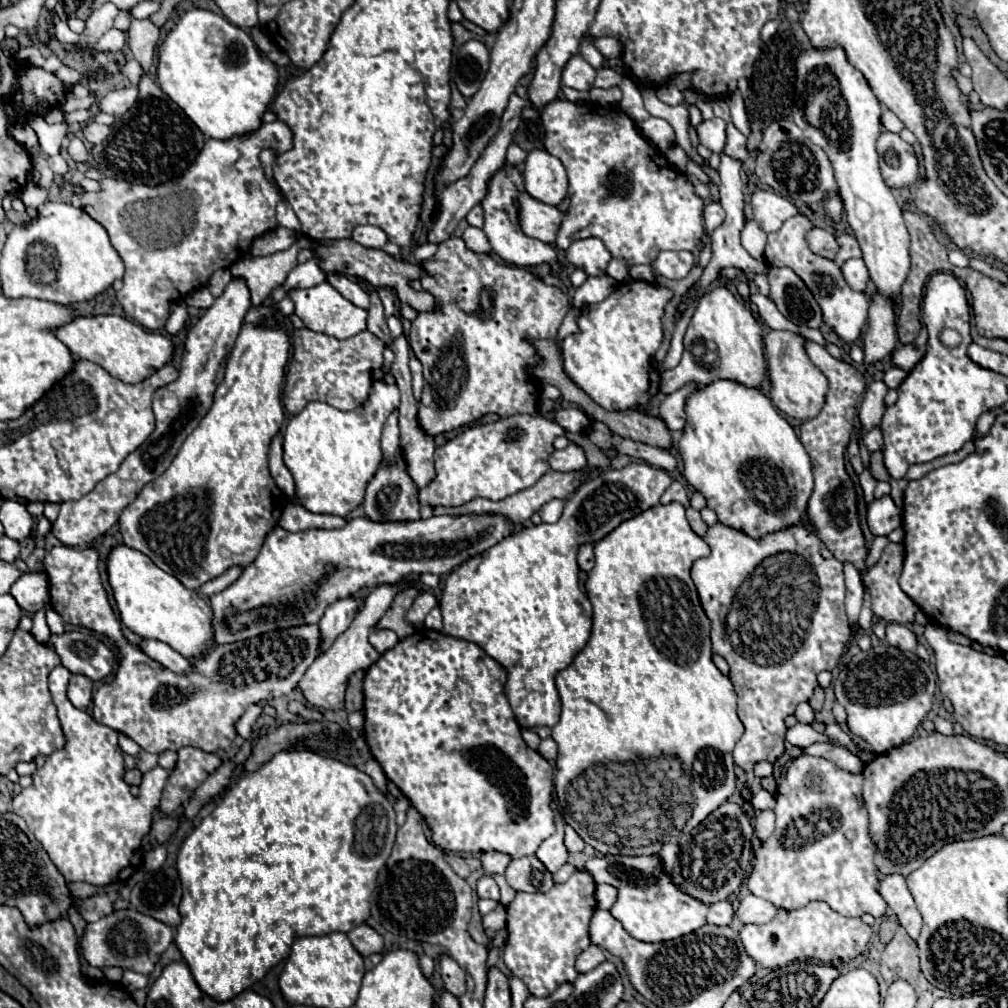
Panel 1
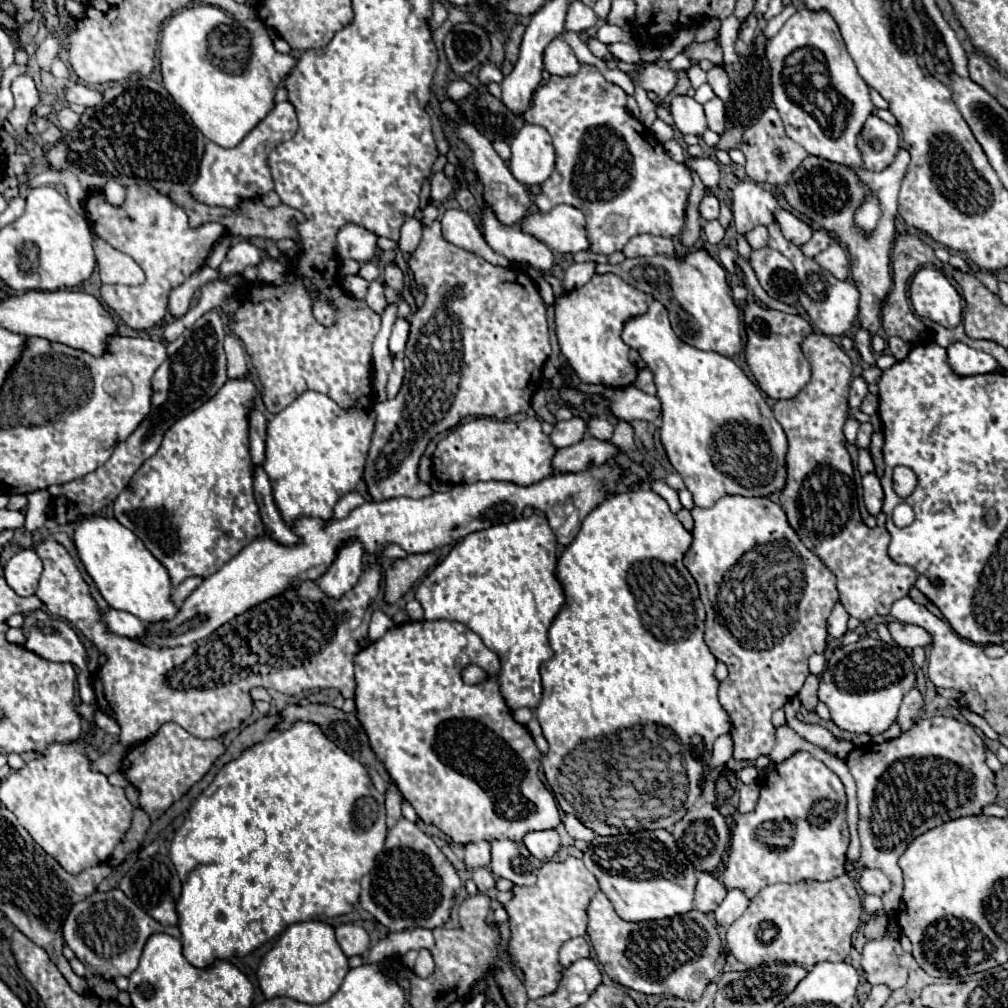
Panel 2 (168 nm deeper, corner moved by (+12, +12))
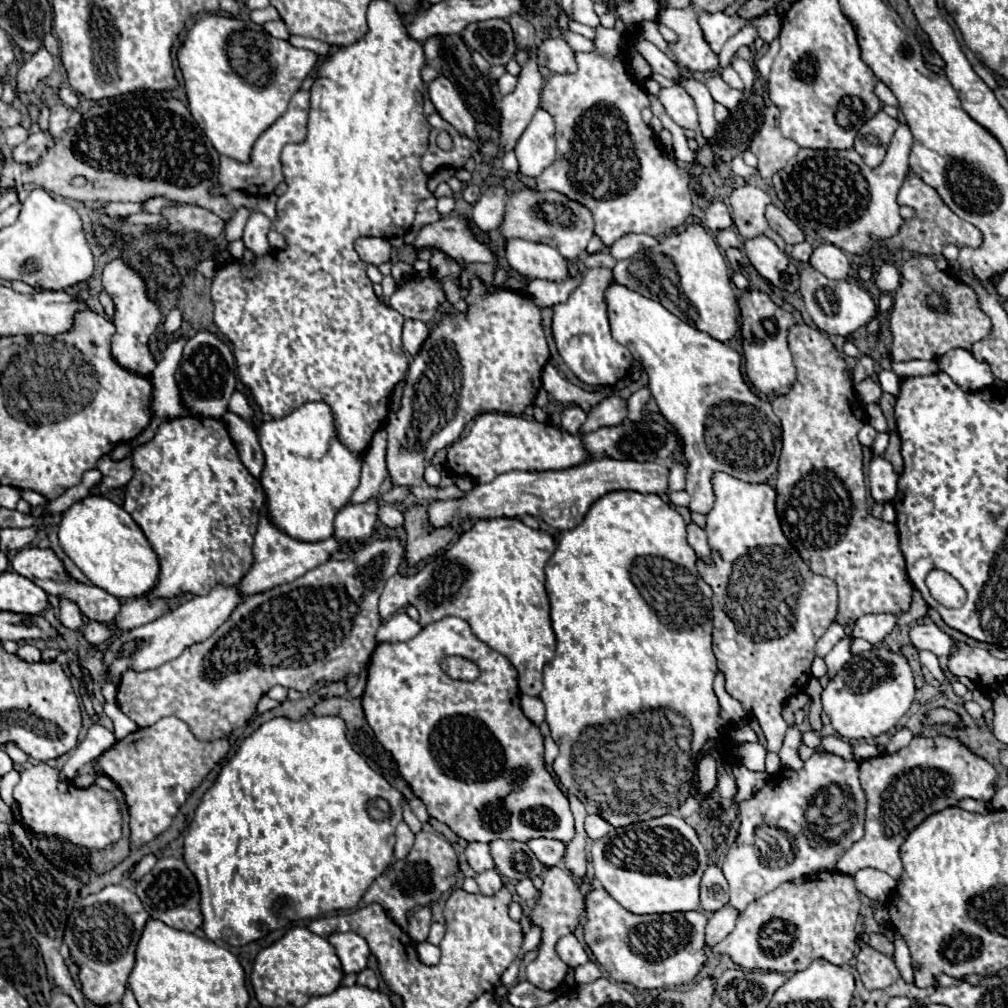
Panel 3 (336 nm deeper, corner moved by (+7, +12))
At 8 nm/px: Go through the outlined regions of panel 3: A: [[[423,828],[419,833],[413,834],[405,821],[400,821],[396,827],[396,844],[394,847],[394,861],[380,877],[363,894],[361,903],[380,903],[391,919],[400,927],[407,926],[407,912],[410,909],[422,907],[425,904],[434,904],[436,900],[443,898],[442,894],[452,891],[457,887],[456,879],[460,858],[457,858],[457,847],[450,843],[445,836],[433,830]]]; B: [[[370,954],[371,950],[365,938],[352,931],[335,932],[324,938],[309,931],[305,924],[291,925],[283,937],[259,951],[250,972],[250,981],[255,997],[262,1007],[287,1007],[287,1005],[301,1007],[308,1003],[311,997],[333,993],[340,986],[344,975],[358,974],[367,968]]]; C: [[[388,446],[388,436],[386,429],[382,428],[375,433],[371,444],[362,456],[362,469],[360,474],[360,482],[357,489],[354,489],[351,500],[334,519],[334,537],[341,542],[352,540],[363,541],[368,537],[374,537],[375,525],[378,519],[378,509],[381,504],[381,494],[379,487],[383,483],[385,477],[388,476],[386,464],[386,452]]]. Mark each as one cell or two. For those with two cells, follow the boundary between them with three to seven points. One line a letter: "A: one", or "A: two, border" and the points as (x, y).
A: two, border (415, 834), (409, 852), (402, 859), (394, 861)
B: two, border (328, 938), (328, 942), (340, 960), (344, 974)
C: two, border (380, 497), (371, 496), (364, 501), (350, 502)

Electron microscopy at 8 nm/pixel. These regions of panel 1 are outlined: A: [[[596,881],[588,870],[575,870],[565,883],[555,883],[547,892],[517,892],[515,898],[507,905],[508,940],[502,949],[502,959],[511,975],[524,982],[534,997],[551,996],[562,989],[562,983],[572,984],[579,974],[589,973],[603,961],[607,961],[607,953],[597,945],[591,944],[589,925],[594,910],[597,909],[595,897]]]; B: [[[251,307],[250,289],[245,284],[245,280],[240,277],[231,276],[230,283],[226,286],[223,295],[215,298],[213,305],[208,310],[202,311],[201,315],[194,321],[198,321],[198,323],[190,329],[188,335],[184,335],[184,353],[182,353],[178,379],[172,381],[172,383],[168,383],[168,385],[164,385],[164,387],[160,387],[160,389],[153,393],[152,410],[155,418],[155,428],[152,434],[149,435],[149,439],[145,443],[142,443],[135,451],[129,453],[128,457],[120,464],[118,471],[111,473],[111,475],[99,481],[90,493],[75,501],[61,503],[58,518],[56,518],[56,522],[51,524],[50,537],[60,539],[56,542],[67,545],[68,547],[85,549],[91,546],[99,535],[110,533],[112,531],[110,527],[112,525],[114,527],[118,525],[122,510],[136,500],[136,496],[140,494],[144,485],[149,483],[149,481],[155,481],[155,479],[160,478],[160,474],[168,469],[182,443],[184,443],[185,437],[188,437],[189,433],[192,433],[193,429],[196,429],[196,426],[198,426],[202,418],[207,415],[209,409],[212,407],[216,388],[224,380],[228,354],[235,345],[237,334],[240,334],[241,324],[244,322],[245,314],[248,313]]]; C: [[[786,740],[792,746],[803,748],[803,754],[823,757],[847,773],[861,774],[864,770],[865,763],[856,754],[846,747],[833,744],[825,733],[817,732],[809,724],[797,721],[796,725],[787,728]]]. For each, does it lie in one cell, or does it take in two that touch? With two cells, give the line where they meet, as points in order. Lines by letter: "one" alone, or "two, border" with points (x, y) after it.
A: two, border (590, 943), (575, 959), (574, 968), (578, 974)
B: one
C: two, border (830, 742), (816, 741), (803, 749)

